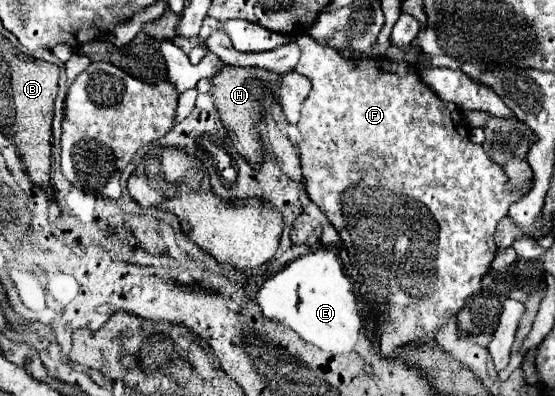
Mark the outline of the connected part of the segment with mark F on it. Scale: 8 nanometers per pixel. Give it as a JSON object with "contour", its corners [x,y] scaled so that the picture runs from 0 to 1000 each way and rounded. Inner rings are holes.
{"contour":[[[539,86],[532,106],[542,121],[542,146],[539,146],[539,162],[532,167],[532,177],[539,187],[553,192],[564,212],[564,222],[542,273],[542,303],[535,313],[535,328],[542,333],[535,369],[539,369],[539,389],[542,389],[546,449],[553,460],[553,495],[589,540],[589,551],[611,586],[611,596],[629,636],[632,677],[625,682],[625,692],[636,702],[636,732],[643,742],[643,758],[650,763],[658,803],[672,803],[676,838],[683,843],[686,899],[712,899],[712,884],[719,884],[741,864],[780,854],[784,833],[791,823],[798,823],[809,798],[820,798],[849,742],[863,737],[867,702],[881,687],[885,662],[895,636],[895,621],[888,611],[892,571],[906,545],[914,545],[921,510],[942,500],[946,490],[914,480],[914,470],[910,470],[914,444],[910,444],[906,424],[885,409],[885,399],[874,389],[870,369],[849,359],[845,323],[834,313],[827,273],[809,258],[798,258],[759,202],[759,187],[737,157],[705,157],[697,146],[668,146],[668,152],[640,152],[640,157],[622,152],[607,126],[571,111],[557,86]]]}

